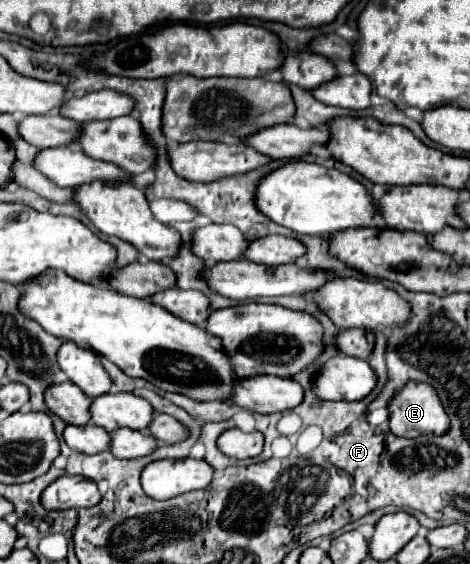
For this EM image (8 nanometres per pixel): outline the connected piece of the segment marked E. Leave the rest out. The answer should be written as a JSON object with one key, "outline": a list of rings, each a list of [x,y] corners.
{"outline":[[[407,382],[403,388],[395,392],[395,396],[389,400],[389,430],[395,436],[403,438],[417,438],[421,434],[445,434],[449,430],[449,418],[441,406],[441,400],[433,386],[425,382]]]}

